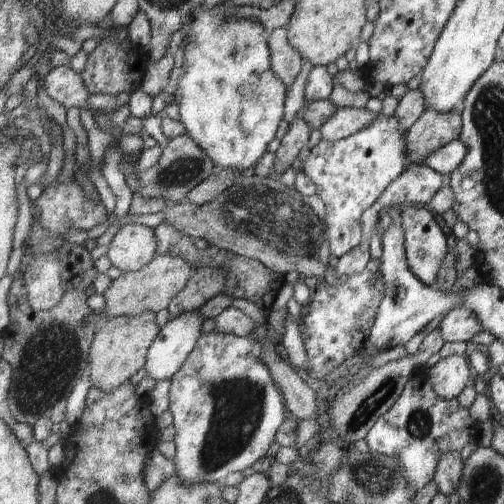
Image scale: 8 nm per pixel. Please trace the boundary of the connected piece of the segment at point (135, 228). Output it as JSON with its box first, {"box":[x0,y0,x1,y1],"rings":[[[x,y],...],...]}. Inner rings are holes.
{"box":[107,223,159,273],"rings":[[[129,223],[115,234],[107,256],[121,273],[139,271],[156,258],[157,248],[159,240],[153,228]]]}

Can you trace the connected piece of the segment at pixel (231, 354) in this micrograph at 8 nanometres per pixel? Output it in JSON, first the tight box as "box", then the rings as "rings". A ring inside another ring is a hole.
{"box":[170,332,287,486],"rings":[[[219,332],[201,333],[185,364],[172,378],[170,412],[177,428],[175,462],[179,480],[185,486],[221,484],[231,473],[243,471],[259,458],[266,457],[269,444],[274,442],[277,428],[287,415],[282,396],[271,380],[269,370],[260,360],[261,348],[253,336],[238,337]]]}

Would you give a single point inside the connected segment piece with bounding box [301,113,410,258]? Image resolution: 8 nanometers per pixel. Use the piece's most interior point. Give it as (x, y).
(350, 175)

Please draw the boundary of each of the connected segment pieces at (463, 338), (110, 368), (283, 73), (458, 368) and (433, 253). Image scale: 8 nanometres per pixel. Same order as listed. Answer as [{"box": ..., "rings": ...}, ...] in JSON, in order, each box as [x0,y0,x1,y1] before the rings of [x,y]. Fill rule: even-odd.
[{"box":[437,307,481,343],"rings":[[[461,307],[447,312],[437,328],[443,342],[456,343],[467,343],[477,332],[481,331],[475,316],[467,308]]]},{"box":[90,312,160,392],"rings":[[[145,312],[139,316],[119,316],[111,318],[102,324],[94,338],[94,344],[90,348],[90,372],[93,387],[101,387],[101,390],[113,392],[125,382],[129,382],[131,376],[135,376],[141,368],[147,365],[147,354],[151,346],[159,336],[160,328],[157,324],[155,312]]]},{"box":[266,28,300,90],"rings":[[[279,28],[266,38],[270,70],[285,90],[300,71],[300,58],[289,48],[286,35],[286,28]]]},{"box":[424,354,476,400],"rings":[[[457,354],[440,358],[436,364],[424,371],[431,389],[442,400],[459,399],[467,382],[476,379],[468,360]]]},{"box":[400,205,448,286],"rings":[[[407,205],[402,208],[400,215],[400,226],[403,230],[403,249],[407,266],[409,266],[411,274],[419,282],[423,282],[425,286],[432,286],[435,284],[437,270],[439,270],[439,266],[441,266],[443,258],[447,254],[448,249],[445,236],[425,207],[420,208],[417,205]]]}]

